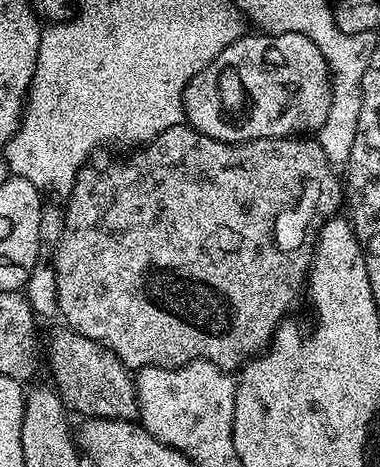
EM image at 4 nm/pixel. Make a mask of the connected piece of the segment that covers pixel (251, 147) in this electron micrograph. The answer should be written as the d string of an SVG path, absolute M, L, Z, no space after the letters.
M181 125L169 128L165 132L161 132L153 141L140 145L138 149L128 156L124 162L95 162L84 164L79 168L79 174L75 178L69 197L66 199L67 208L63 215L63 231L60 236L60 243L56 246L56 254L54 258L56 270L56 290L57 304L59 305L58 313L61 318L64 318L66 325L74 330L76 334L85 336L89 340L93 340L98 346L111 351L116 357L123 362L123 365L130 368L132 371L140 370L143 366L184 366L195 360L205 360L212 362L228 372L235 372L244 364L251 361L252 358L263 353L267 349L270 341L275 336L275 330L280 322L288 317L287 314L299 302L299 297L304 297L305 287L309 282L309 271L311 263L315 257L315 248L317 239L323 231L323 225L329 219L336 217L340 213L339 209L344 209L345 206L345 182L339 174L336 167L329 160L329 156L323 151L323 145L318 140L312 140L307 136L288 136L286 138L258 138L257 140L249 140L248 142L222 142L216 138L210 138L201 133L200 130L195 130L192 126Z

